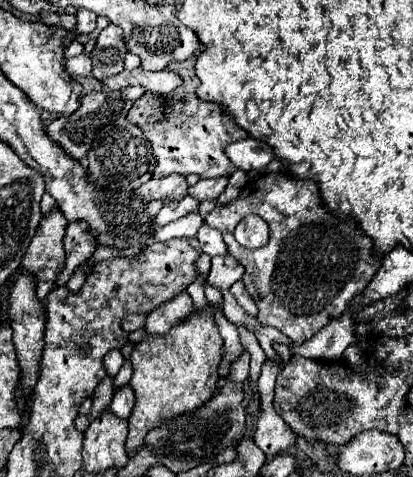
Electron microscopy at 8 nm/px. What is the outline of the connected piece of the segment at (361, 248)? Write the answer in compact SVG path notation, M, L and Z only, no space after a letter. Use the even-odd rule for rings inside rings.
M283 172L249 182L235 200L213 208L205 222L223 234L229 254L245 266L243 284L259 308L259 322L277 328L293 344L307 342L333 316L343 314L383 260L371 254L373 242L355 222L341 220L321 206L315 182L295 180ZM250 214L261 216L271 230L267 246L257 250L247 250L233 238L237 222Z

